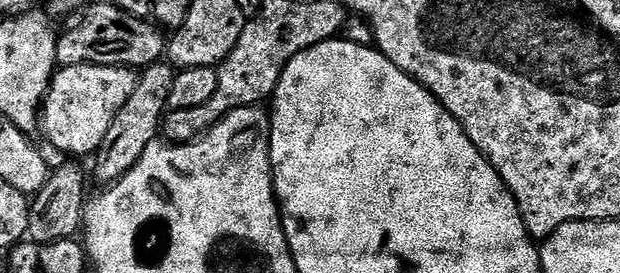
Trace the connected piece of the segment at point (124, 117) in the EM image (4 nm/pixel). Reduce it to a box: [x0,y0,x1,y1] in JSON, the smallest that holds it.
[94,63,176,183]

